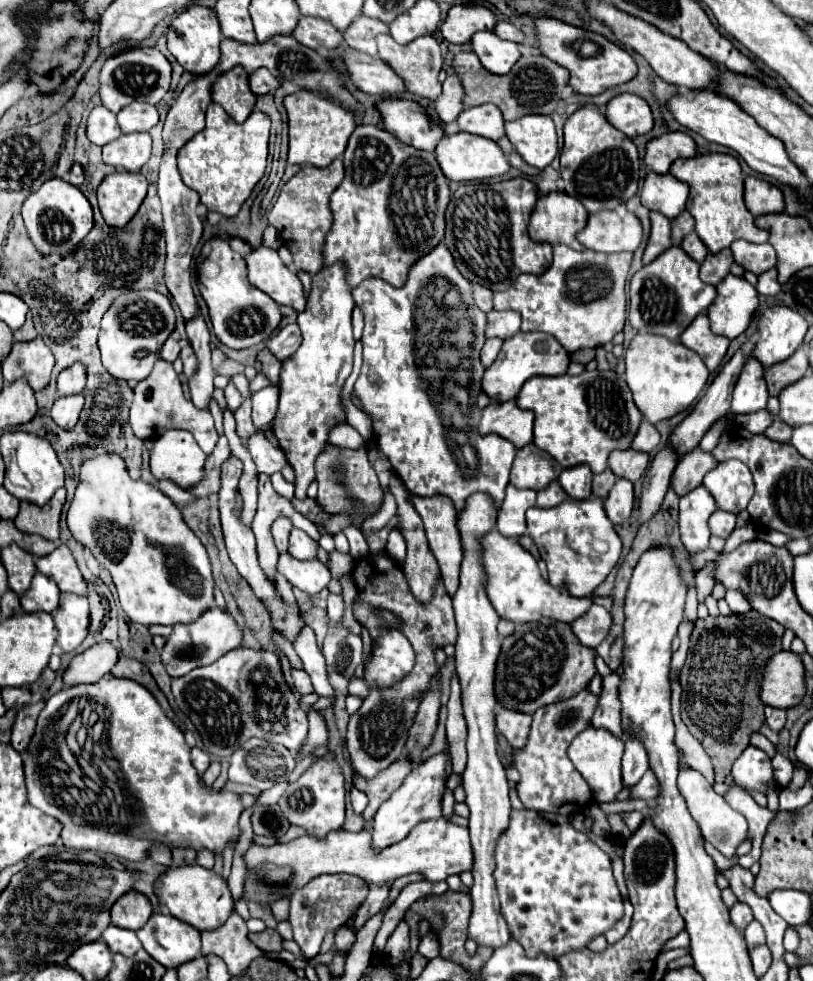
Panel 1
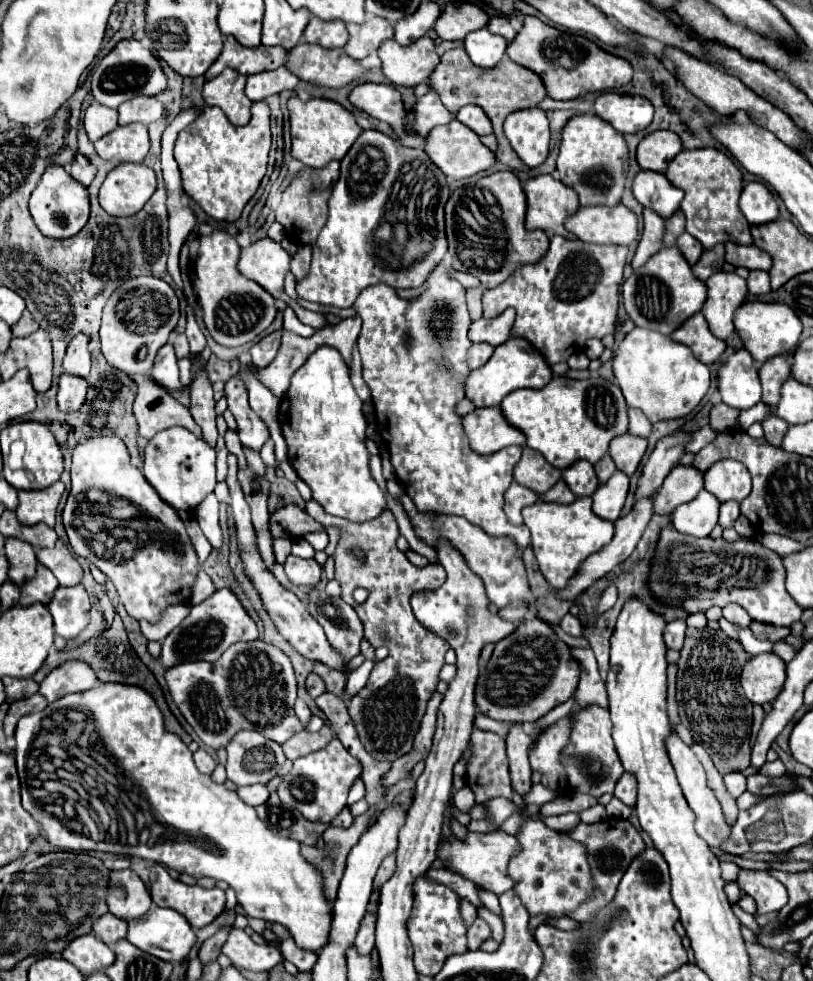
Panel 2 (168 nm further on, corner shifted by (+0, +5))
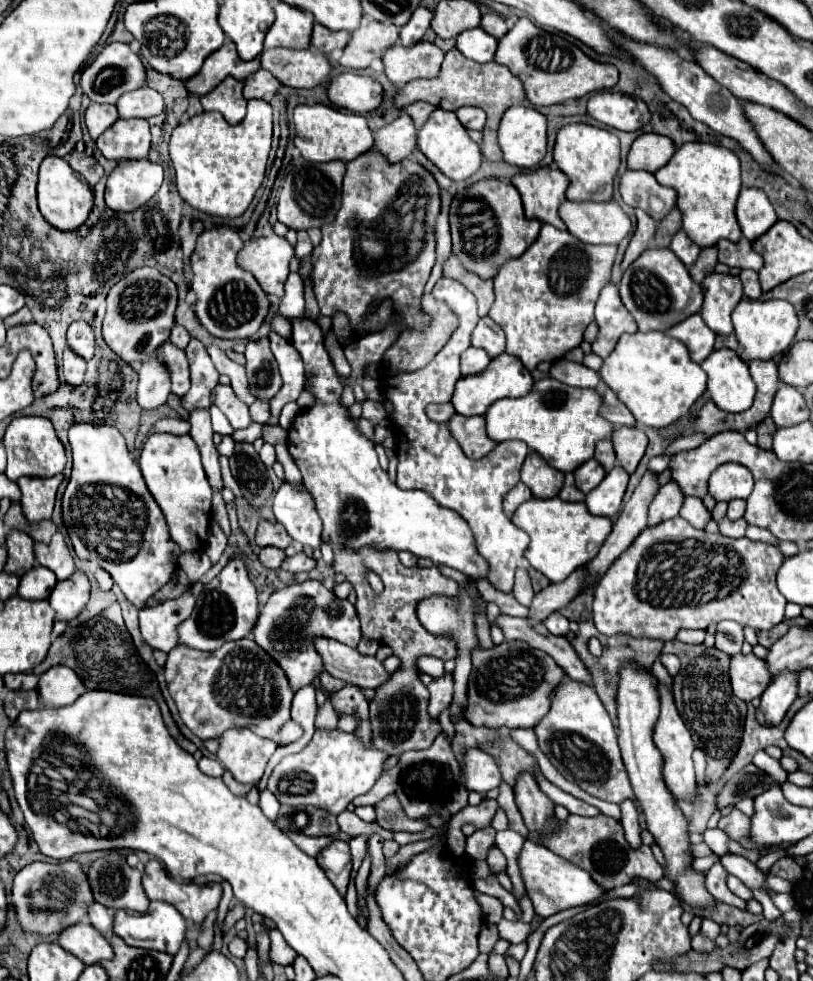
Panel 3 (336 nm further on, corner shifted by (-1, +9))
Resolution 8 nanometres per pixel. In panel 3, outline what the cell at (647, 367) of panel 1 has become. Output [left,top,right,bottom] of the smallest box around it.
[583,330,707,428]

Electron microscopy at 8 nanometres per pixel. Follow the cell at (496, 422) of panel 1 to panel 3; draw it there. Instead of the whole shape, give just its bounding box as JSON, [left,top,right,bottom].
[449,414,497,460]

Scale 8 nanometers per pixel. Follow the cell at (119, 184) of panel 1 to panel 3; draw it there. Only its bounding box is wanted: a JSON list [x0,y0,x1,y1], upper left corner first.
[105,160,163,212]

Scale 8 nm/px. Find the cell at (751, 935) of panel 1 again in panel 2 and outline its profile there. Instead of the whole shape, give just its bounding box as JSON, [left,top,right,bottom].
[738,870,788,916]

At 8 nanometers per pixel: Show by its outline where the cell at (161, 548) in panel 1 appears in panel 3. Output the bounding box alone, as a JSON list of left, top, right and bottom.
[63,424,179,608]

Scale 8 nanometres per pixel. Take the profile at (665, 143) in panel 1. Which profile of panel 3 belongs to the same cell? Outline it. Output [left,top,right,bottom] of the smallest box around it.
[627,134,677,172]

